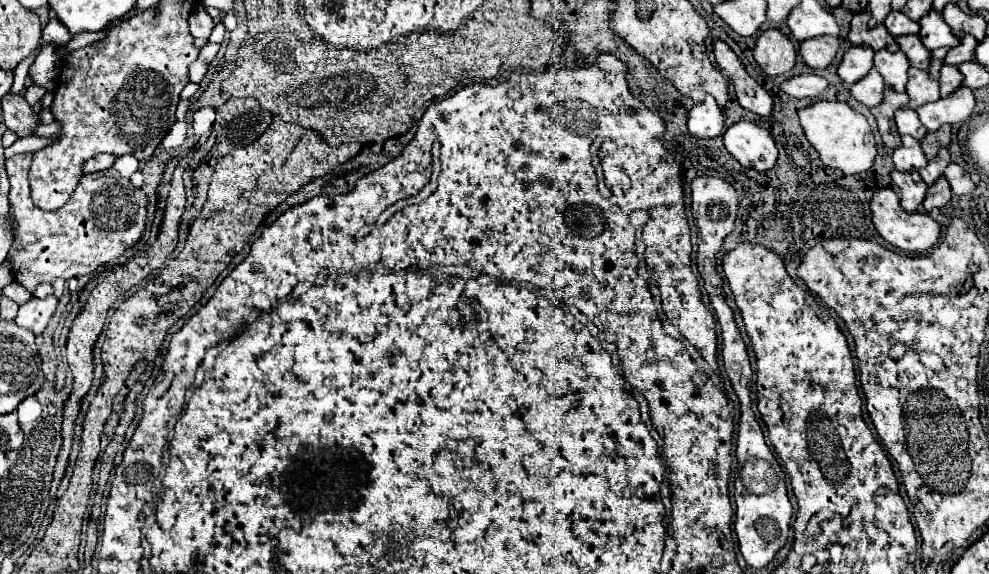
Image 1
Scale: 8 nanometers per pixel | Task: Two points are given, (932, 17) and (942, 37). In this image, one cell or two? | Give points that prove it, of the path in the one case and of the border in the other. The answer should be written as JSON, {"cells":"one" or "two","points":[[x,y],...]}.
{"cells":"one","points":[[941,27]]}

